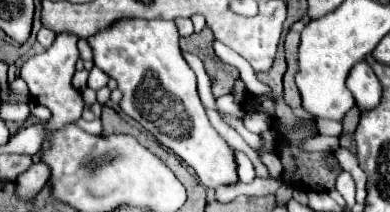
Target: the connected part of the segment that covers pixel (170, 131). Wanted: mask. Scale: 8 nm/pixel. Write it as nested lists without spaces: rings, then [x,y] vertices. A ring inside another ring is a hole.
[[[121,19],[119,23],[111,25],[109,29],[99,31],[97,35],[89,37],[89,45],[93,47],[95,65],[99,69],[103,69],[111,79],[115,79],[119,89],[123,91],[121,109],[129,117],[133,117],[137,123],[141,123],[147,131],[151,131],[163,147],[167,147],[175,155],[179,155],[197,173],[199,181],[205,187],[219,187],[219,185],[237,181],[233,149],[225,143],[225,139],[213,129],[213,125],[207,119],[207,113],[197,95],[195,73],[191,71],[191,67],[187,65],[187,61],[181,55],[179,33],[177,33],[177,27],[173,21]]]

